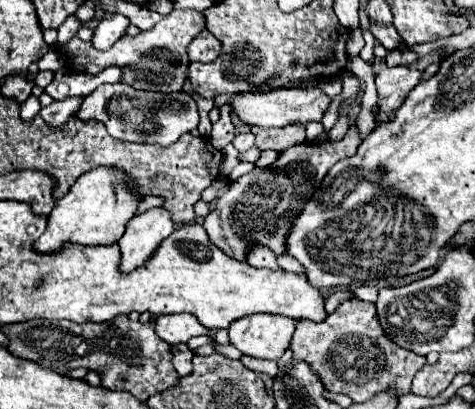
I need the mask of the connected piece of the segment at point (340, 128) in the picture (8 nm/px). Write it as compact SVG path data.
M340 111L338 123L336 123L336 125L332 127L332 131L330 131L330 139L332 139L332 141L340 141L340 139L346 135L346 131L348 131L348 117L346 117L346 113Z

